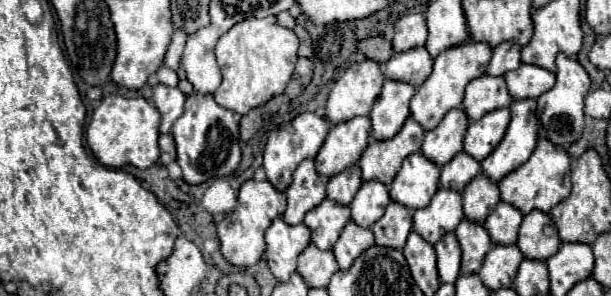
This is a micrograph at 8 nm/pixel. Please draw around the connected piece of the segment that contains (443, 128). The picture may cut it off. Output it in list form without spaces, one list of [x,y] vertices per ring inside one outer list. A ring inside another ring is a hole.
[[[450,110],[444,120],[434,128],[428,130],[422,144],[422,154],[436,162],[436,166],[444,166],[452,154],[462,150],[464,132],[468,128],[468,118],[462,110]]]

